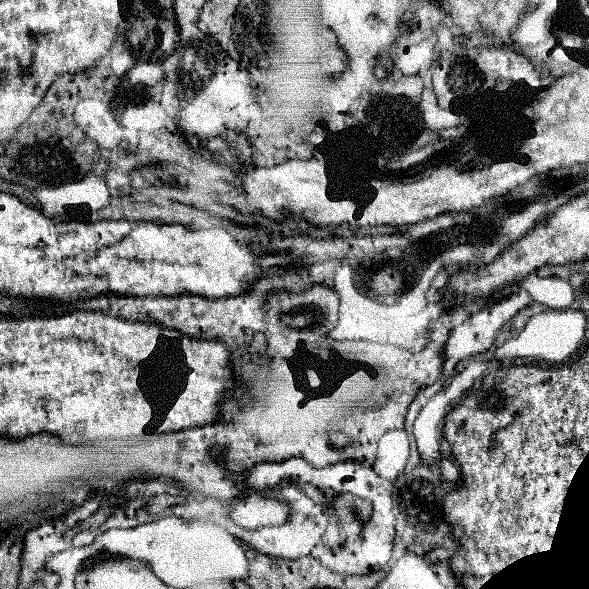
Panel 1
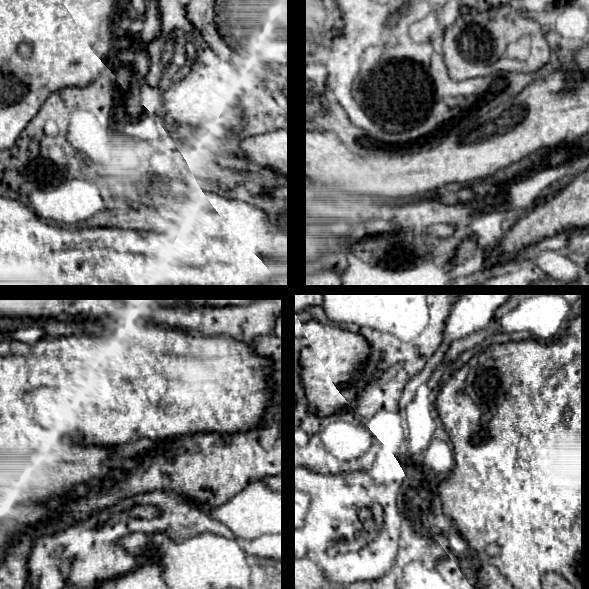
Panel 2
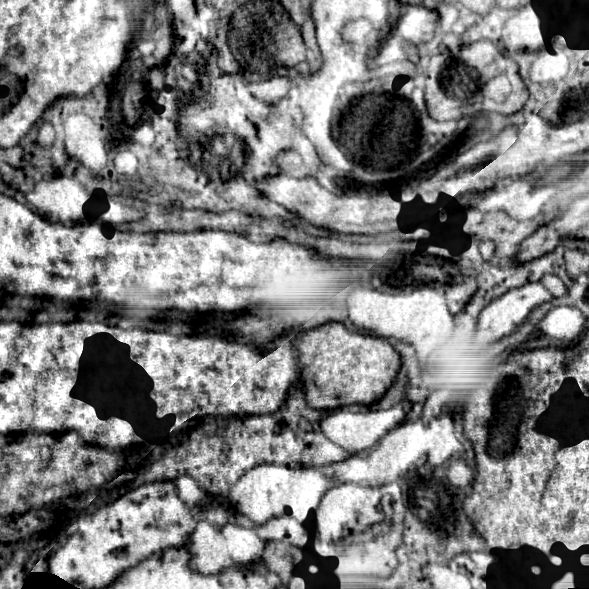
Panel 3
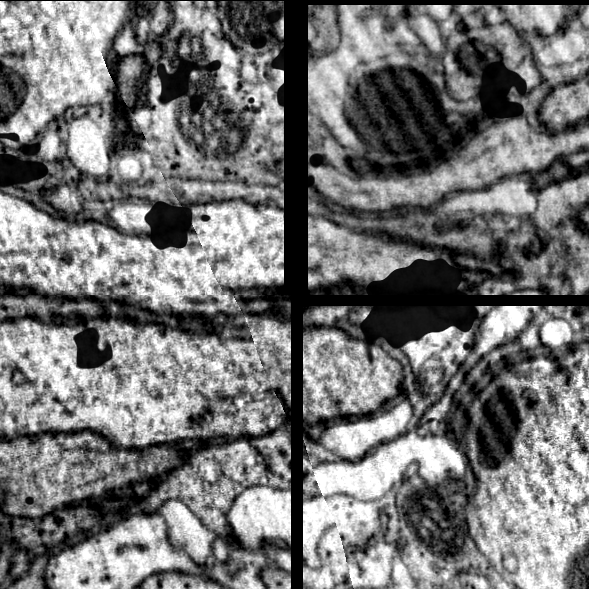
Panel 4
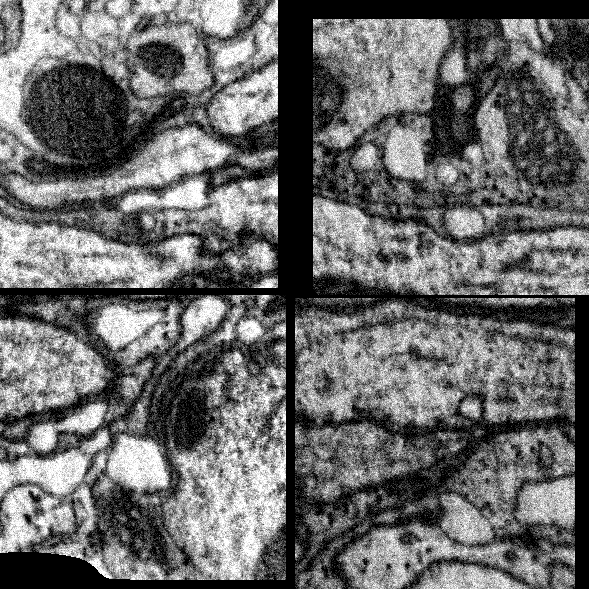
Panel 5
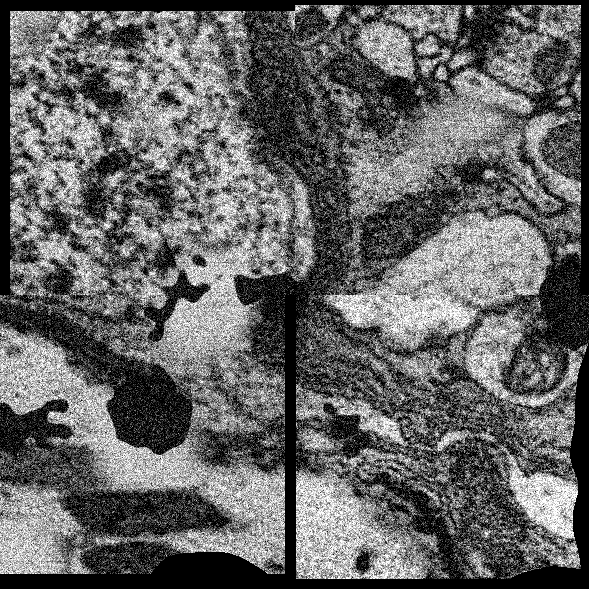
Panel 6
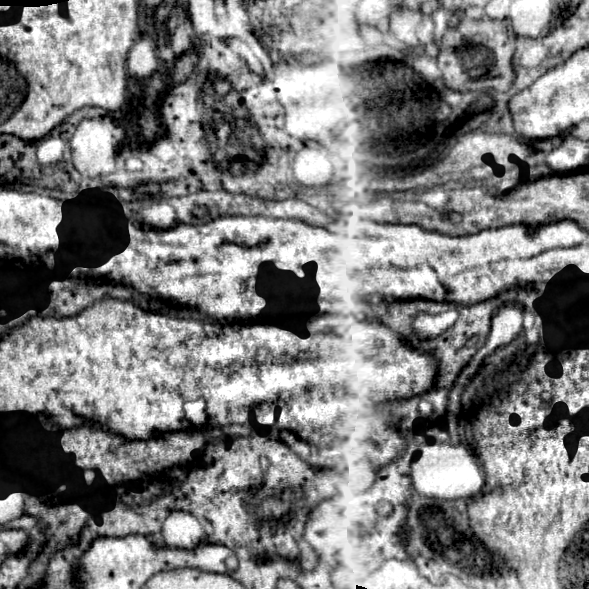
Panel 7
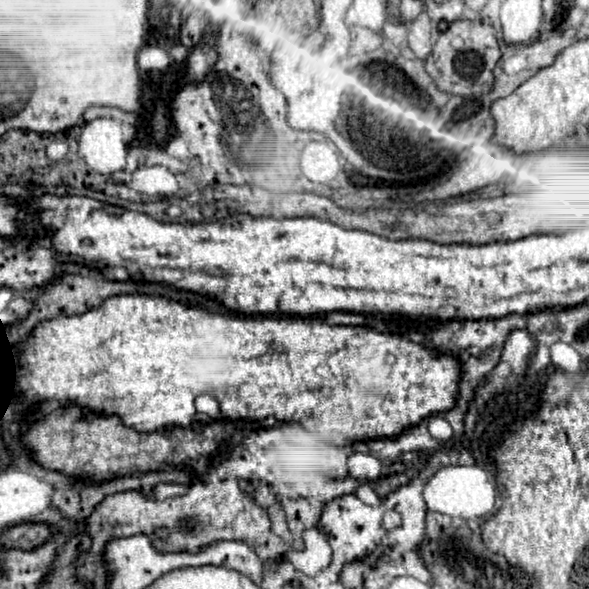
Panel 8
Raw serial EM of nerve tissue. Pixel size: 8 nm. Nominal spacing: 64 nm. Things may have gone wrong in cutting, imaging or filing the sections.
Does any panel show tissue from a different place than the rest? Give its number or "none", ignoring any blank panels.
6

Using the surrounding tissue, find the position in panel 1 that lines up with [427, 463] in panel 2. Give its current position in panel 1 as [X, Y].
[437, 483]

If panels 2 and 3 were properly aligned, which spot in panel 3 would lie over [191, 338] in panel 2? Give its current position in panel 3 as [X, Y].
[182, 343]

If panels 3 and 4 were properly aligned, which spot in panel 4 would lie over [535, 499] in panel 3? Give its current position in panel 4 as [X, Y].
[528, 508]

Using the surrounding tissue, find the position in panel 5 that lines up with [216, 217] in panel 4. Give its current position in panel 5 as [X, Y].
[544, 248]

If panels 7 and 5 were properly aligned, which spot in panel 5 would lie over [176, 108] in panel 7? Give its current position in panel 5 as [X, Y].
[488, 117]

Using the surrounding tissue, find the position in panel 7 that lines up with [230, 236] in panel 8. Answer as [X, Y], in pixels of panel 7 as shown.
[221, 241]

